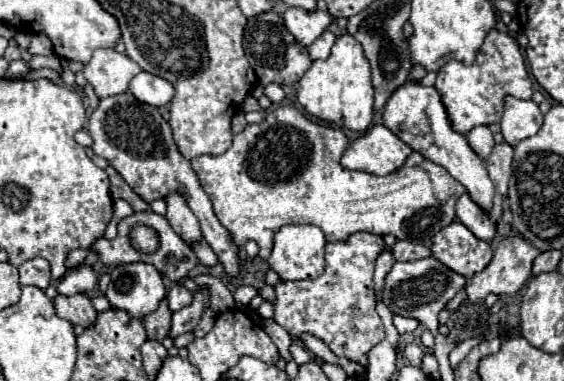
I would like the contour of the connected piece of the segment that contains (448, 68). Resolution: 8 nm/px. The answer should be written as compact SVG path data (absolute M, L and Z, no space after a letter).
M500 30L488 32L488 36L480 48L480 54L476 54L474 64L464 66L462 62L456 62L456 60L444 64L438 72L434 88L438 90L438 94L442 98L442 104L448 112L452 128L460 134L466 134L468 130L472 130L474 126L480 126L480 124L500 122L502 114L504 114L506 96L514 96L520 100L532 98L532 80L528 76L522 50L520 50L516 38L512 38L510 34L500 32Z

